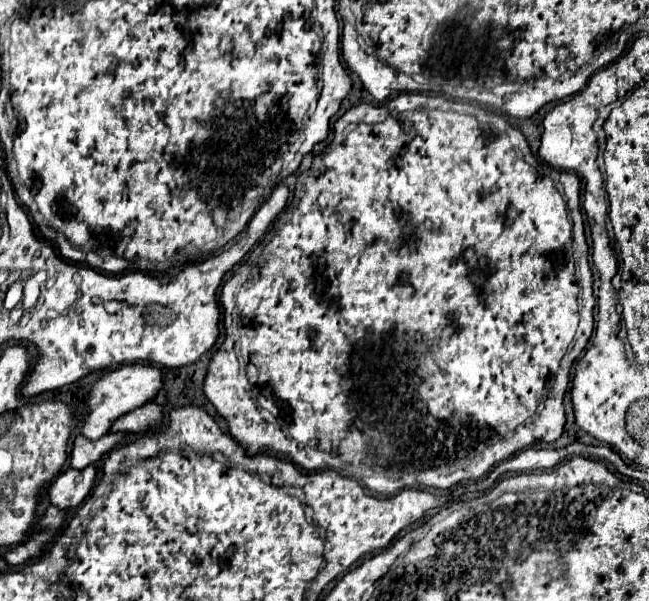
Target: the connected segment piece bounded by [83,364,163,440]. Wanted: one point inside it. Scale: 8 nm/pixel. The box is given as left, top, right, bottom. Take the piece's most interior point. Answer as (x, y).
(125, 388)

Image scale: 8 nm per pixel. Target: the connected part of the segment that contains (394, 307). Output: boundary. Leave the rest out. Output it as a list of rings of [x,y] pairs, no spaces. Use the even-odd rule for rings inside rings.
[[[407,92],[397,94],[385,106],[383,104],[381,106],[369,106],[369,104],[353,106],[351,118],[355,120],[343,120],[341,116],[333,124],[335,138],[323,152],[317,168],[313,168],[311,174],[307,176],[305,196],[299,200],[295,208],[279,216],[279,230],[277,230],[277,222],[273,222],[273,226],[267,230],[263,240],[251,252],[247,264],[241,264],[237,274],[234,274],[231,280],[222,287],[223,292],[220,293],[218,301],[223,309],[225,324],[231,322],[225,328],[227,328],[227,334],[233,338],[227,338],[225,344],[211,356],[203,390],[211,402],[221,402],[221,404],[215,404],[217,412],[229,422],[229,430],[233,438],[245,446],[249,456],[255,456],[261,450],[275,450],[277,454],[295,462],[297,448],[299,448],[297,442],[299,442],[303,446],[325,450],[325,452],[339,456],[339,458],[329,456],[329,466],[331,466],[329,470],[334,470],[332,468],[345,470],[367,491],[367,494],[377,496],[377,498],[387,498],[411,486],[433,486],[433,488],[449,490],[461,482],[479,480],[497,462],[509,458],[521,448],[527,448],[537,442],[551,444],[561,436],[563,426],[565,426],[563,394],[569,386],[571,368],[573,368],[573,362],[587,348],[589,338],[593,334],[593,326],[595,326],[593,274],[585,260],[585,254],[582,254],[582,252],[587,252],[587,242],[583,234],[583,212],[579,204],[581,184],[575,172],[561,172],[559,180],[565,192],[565,200],[563,200],[563,196],[559,194],[555,186],[545,186],[545,180],[551,180],[551,178],[549,176],[545,178],[543,172],[539,174],[537,166],[527,164],[523,160],[523,156],[533,156],[525,136],[517,132],[517,128],[511,128],[505,118],[499,118],[493,112],[487,112],[483,108],[481,110],[473,110],[473,108],[481,108],[481,106],[457,102],[443,95]],[[539,178],[543,180],[541,182],[543,186],[537,186]],[[233,340],[235,340],[236,351],[233,348]],[[279,416],[285,416],[285,424],[289,424],[289,432],[273,432],[273,426],[269,426],[269,422],[279,424]],[[457,458],[459,460],[473,458],[473,460],[457,462]]]

